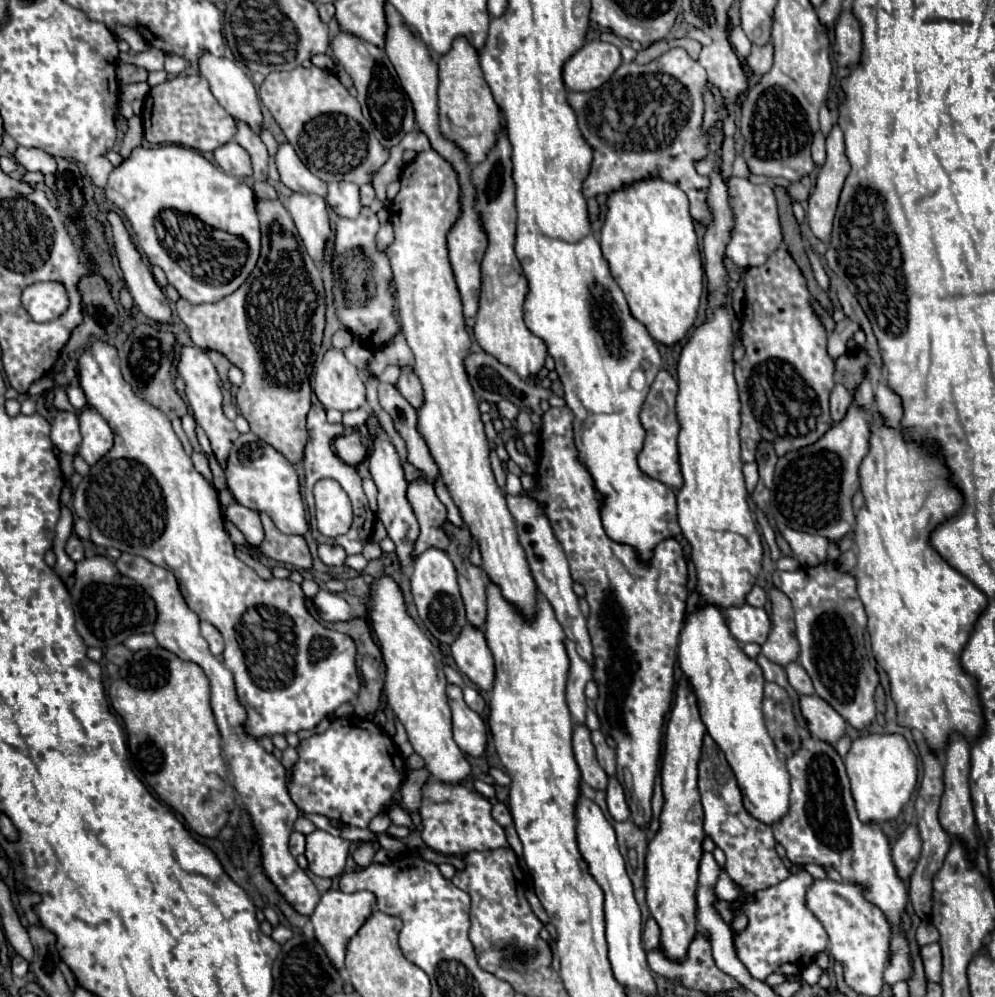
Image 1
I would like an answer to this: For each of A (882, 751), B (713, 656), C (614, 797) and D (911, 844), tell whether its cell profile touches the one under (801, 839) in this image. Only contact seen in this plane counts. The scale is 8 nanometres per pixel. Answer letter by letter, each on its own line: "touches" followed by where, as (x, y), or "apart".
A: touches (854, 803)
B: touches (789, 793)
C: apart
D: touches (895, 866)

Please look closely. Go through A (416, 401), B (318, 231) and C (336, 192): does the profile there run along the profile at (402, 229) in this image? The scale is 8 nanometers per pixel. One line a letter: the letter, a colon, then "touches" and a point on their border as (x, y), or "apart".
A: touches (421, 386)
B: apart
C: apart

